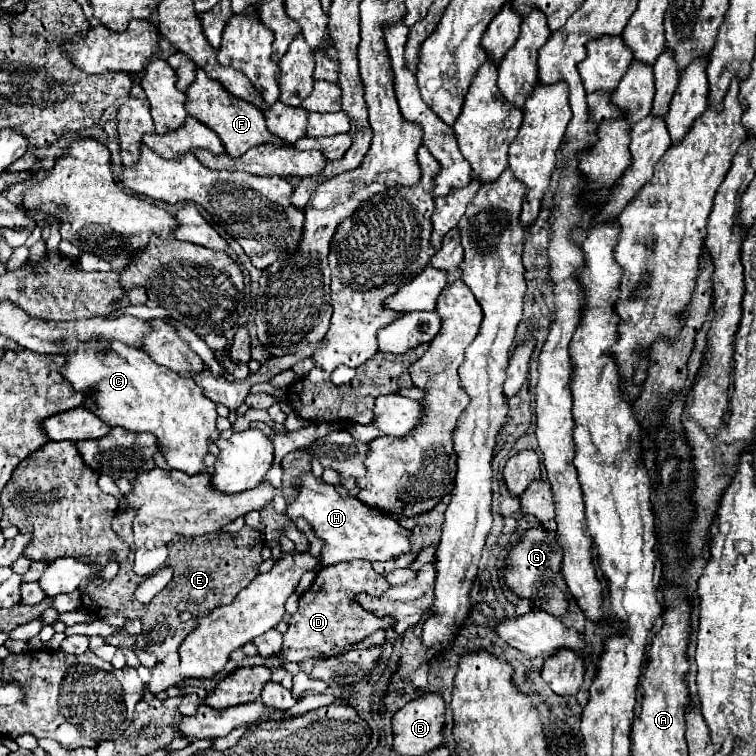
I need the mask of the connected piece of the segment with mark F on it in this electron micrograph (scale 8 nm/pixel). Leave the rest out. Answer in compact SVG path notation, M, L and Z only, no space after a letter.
M202 69L196 71L196 79L186 89L186 111L216 133L220 137L226 153L232 157L244 155L250 147L256 147L256 145L264 145L264 143L278 145L280 143L278 137L270 135L270 131L266 129L264 115L258 107L254 107L252 103L246 103L242 99L234 99L234 95L226 93L224 87L220 83L214 83L214 79L210 79Z

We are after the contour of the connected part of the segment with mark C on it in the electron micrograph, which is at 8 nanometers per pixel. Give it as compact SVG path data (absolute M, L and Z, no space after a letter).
M88 341L64 355L66 363L62 365L60 373L68 379L74 391L82 391L86 395L86 409L94 411L106 425L110 427L124 427L130 431L150 431L156 435L158 445L164 451L164 457L172 469L184 471L188 475L196 475L204 469L204 455L208 453L210 435L216 429L216 405L202 395L202 389L194 383L194 379L182 379L176 371L154 363L142 349L126 347L124 343L110 343L110 351L98 351L98 343Z

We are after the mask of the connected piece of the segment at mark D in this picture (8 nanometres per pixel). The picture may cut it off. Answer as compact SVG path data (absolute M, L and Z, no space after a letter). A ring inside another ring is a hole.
M350 561L350 563L338 563L332 567L324 567L312 587L300 597L298 611L288 621L288 631L284 633L282 651L276 655L278 659L288 661L306 661L320 655L336 655L348 647L352 647L356 641L362 641L366 635L374 633L376 629L388 629L392 619L380 619L368 611L364 611L354 597L360 591L366 591L368 595L380 597L390 585L384 581L382 575L378 575L368 561Z

